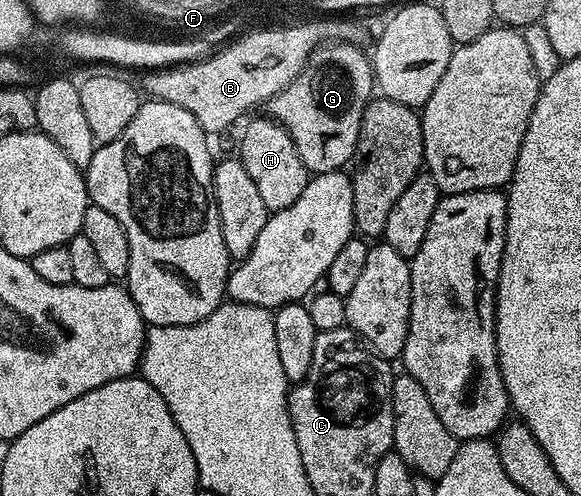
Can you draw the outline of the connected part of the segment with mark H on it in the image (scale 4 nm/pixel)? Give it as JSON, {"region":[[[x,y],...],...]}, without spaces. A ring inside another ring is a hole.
{"region":[[[261,115],[257,121],[252,121],[244,129],[240,137],[238,156],[242,167],[250,174],[250,179],[262,194],[262,203],[266,203],[269,211],[285,209],[306,191],[306,183],[310,176],[308,168],[302,163],[298,151],[294,147],[294,139],[277,121]]]}

